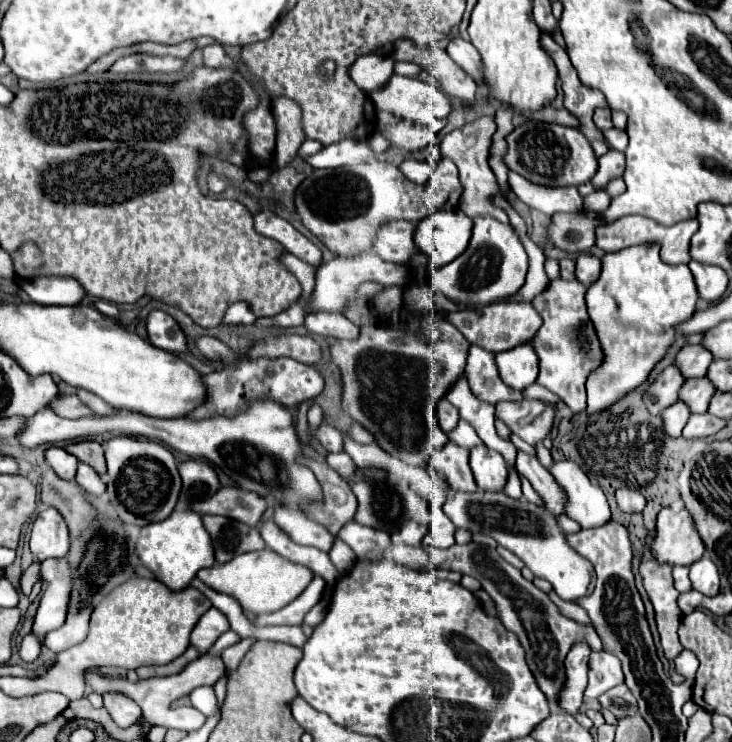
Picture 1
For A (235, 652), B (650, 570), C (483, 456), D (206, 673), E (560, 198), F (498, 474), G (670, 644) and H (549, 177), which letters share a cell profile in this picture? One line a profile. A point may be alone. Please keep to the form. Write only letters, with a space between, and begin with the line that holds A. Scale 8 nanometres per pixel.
A
B G
C F
D
E
H

